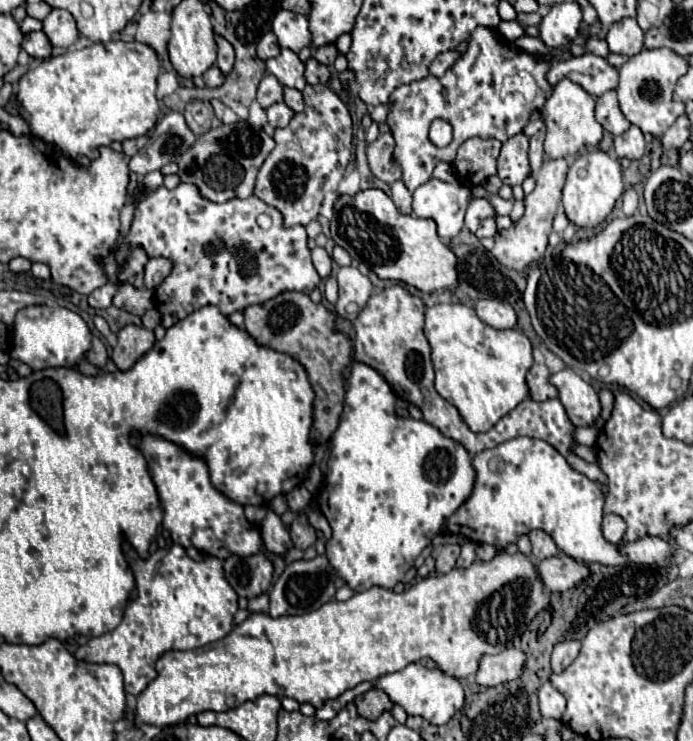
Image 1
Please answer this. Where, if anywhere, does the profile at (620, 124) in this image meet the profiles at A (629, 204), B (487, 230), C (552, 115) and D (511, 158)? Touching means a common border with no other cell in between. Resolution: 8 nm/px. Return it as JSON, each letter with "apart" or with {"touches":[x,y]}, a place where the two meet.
{"A":"apart","B":"apart","C":{"touches":[596,117]},"D":"apart"}

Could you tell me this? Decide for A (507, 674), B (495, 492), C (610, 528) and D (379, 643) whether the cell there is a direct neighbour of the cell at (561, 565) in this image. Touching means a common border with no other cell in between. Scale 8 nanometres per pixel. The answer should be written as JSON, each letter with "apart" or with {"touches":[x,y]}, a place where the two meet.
{"A":"apart","B":{"touches":[573,558]},"C":"apart","D":{"touches":[542,579]}}

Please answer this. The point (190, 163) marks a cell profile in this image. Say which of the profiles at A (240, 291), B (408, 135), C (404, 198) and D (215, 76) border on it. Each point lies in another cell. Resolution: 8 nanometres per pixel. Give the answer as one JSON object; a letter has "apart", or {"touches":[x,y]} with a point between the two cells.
{"A":{"touches":[213,200]},"B":"apart","C":"apart","D":"apart"}

